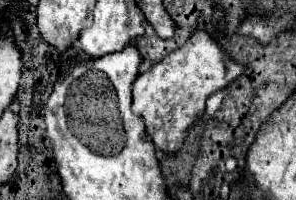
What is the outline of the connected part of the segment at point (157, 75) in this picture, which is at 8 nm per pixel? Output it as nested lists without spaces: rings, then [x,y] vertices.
[[[199,19],[199,27],[179,49],[171,51],[135,79],[133,111],[143,117],[145,129],[155,147],[173,153],[181,147],[189,125],[205,113],[207,97],[235,81],[241,73],[243,65],[239,65],[229,53],[223,51],[221,43],[209,31],[205,31],[205,21]]]

